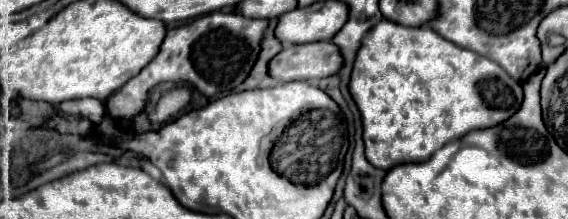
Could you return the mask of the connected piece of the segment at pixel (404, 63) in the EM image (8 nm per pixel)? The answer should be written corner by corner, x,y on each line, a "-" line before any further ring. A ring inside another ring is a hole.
380,20
362,38
348,90
362,116
366,158
380,170
404,162
424,162
444,144
470,130
496,126
510,118
524,98
520,82
512,80
496,62
444,40
432,28
408,28
390,20

